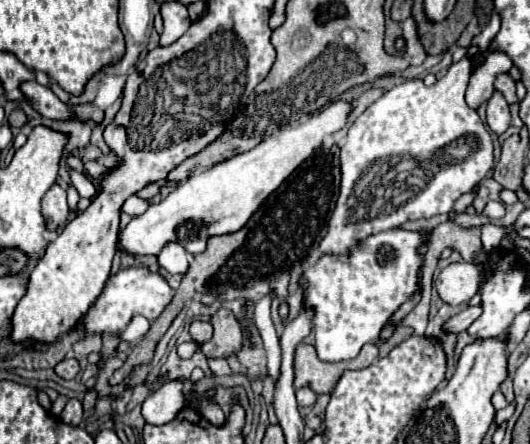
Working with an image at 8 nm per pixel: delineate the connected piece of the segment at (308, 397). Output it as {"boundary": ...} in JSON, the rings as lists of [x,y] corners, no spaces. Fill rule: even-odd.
{"boundary":[[[309,387],[297,389],[297,403],[299,403],[299,407],[311,407],[315,401],[317,401],[317,395]]]}

